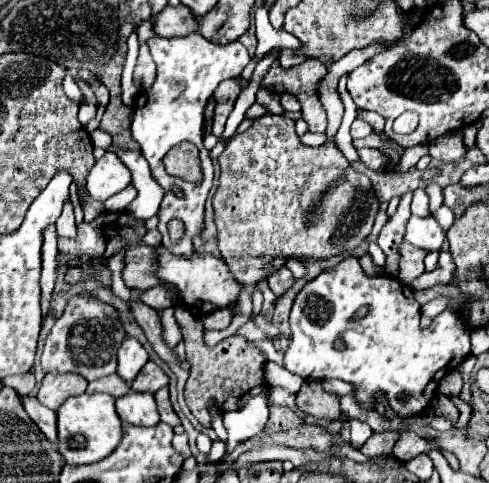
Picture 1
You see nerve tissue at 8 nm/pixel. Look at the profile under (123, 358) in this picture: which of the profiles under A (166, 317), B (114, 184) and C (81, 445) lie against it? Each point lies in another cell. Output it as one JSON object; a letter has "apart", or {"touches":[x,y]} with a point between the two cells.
{"A":"apart","B":"apart","C":"apart"}

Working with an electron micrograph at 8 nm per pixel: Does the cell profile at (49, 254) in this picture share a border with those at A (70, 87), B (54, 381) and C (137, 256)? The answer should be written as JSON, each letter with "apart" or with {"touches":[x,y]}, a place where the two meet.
{"A":"apart","B":"apart","C":{"touches":[57,248]}}

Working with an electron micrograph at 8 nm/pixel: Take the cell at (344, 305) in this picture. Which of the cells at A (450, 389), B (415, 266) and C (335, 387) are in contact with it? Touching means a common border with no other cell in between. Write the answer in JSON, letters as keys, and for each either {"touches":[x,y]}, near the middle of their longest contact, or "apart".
{"A":{"touches":[441,378]},"B":{"touches":[402,282]},"C":{"touches":[341,380]}}

